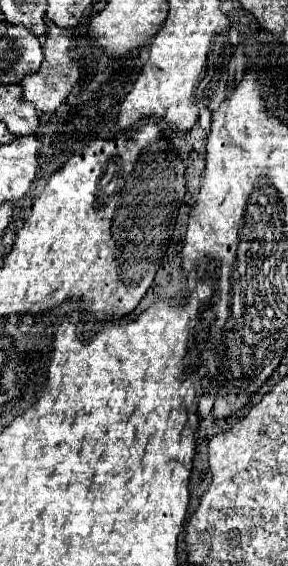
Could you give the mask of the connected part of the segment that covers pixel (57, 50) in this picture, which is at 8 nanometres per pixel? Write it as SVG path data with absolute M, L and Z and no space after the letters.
M50 25L48 39L42 47L44 49L44 61L42 61L40 69L34 75L26 75L20 83L22 101L28 101L28 103L36 105L36 111L54 111L54 109L58 109L60 103L64 103L64 99L68 97L70 89L80 79L80 65L70 55L70 41L72 41L72 35L70 35L68 29L60 29L60 27Z

